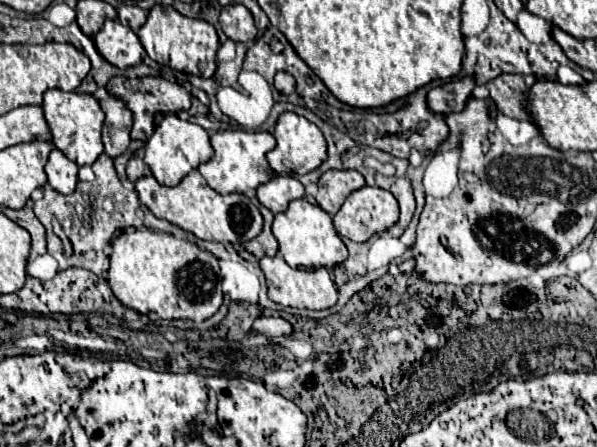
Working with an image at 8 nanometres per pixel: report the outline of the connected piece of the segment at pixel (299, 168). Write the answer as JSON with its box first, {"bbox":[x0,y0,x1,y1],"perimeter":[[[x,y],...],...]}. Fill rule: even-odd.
{"bbox":[267,112,327,174],"perimeter":[[[283,112],[279,116],[273,136],[277,140],[277,146],[271,152],[267,152],[267,162],[277,174],[307,174],[319,168],[327,156],[327,144],[321,130],[295,112]]]}

